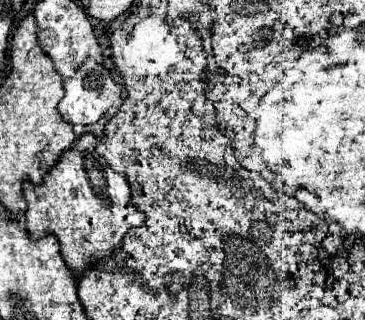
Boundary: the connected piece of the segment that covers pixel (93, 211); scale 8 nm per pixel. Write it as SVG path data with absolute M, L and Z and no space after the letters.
M91 133L81 135L75 141L75 147L71 151L65 151L59 163L45 175L45 181L41 185L25 183L23 195L27 199L27 231L31 233L31 239L41 239L43 235L53 235L59 241L59 249L63 253L63 261L71 269L73 277L79 281L79 277L95 265L95 261L103 261L113 255L115 249L123 247L123 237L131 227L141 227L145 223L145 213L139 211L131 203L131 189L127 185L127 179L123 173L115 173L103 157L95 151L95 137Z

